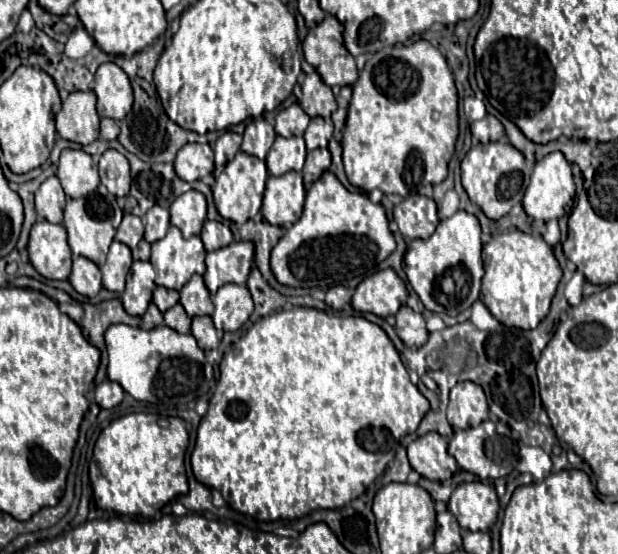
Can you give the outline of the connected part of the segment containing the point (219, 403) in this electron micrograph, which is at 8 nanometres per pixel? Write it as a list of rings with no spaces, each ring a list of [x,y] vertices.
[[[292,307],[288,311],[278,311],[272,315],[262,317],[256,321],[244,341],[240,351],[230,351],[222,357],[220,363],[220,379],[216,383],[216,391],[210,399],[210,407],[206,417],[202,417],[200,427],[198,427],[198,437],[196,437],[196,447],[192,451],[192,471],[194,477],[210,487],[222,493],[224,501],[244,513],[250,515],[258,521],[294,521],[300,519],[302,515],[316,511],[316,509],[338,509],[360,497],[370,483],[376,481],[386,469],[386,465],[394,459],[394,451],[398,441],[414,433],[418,423],[422,421],[424,413],[428,411],[430,403],[428,399],[418,391],[416,385],[412,385],[410,377],[406,377],[406,367],[400,361],[400,355],[394,347],[394,343],[388,339],[388,335],[374,323],[366,321],[364,317],[338,317],[338,315],[326,315],[324,311],[318,309],[308,309],[308,307]]]

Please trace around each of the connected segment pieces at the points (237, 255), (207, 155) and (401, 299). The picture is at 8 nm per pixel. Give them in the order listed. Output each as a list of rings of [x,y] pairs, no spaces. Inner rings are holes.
[[[234,241],[222,249],[210,251],[206,255],[206,273],[204,283],[208,291],[214,295],[218,287],[226,283],[242,285],[248,277],[242,277],[242,265],[252,265],[252,245],[248,241]]]
[[[208,143],[184,145],[174,161],[174,171],[184,181],[196,181],[214,171],[214,155]]]
[[[384,269],[366,277],[352,297],[352,307],[360,313],[374,313],[378,317],[394,315],[406,303],[408,291],[404,281],[392,271]]]

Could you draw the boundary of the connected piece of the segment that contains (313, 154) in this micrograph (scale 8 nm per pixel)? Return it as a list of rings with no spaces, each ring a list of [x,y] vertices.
[[[328,149],[308,151],[306,163],[304,163],[304,169],[302,169],[304,187],[308,189],[328,167],[330,167],[330,151],[328,151]]]

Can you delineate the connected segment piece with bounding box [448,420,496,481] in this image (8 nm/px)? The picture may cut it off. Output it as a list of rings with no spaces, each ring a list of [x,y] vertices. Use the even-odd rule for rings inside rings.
[[[491,420],[482,422],[477,427],[456,431],[450,439],[448,453],[458,461],[458,465],[468,471],[478,475],[482,481],[488,479],[488,471],[492,461],[484,455],[484,439],[486,433],[488,437],[496,435],[496,425]]]

